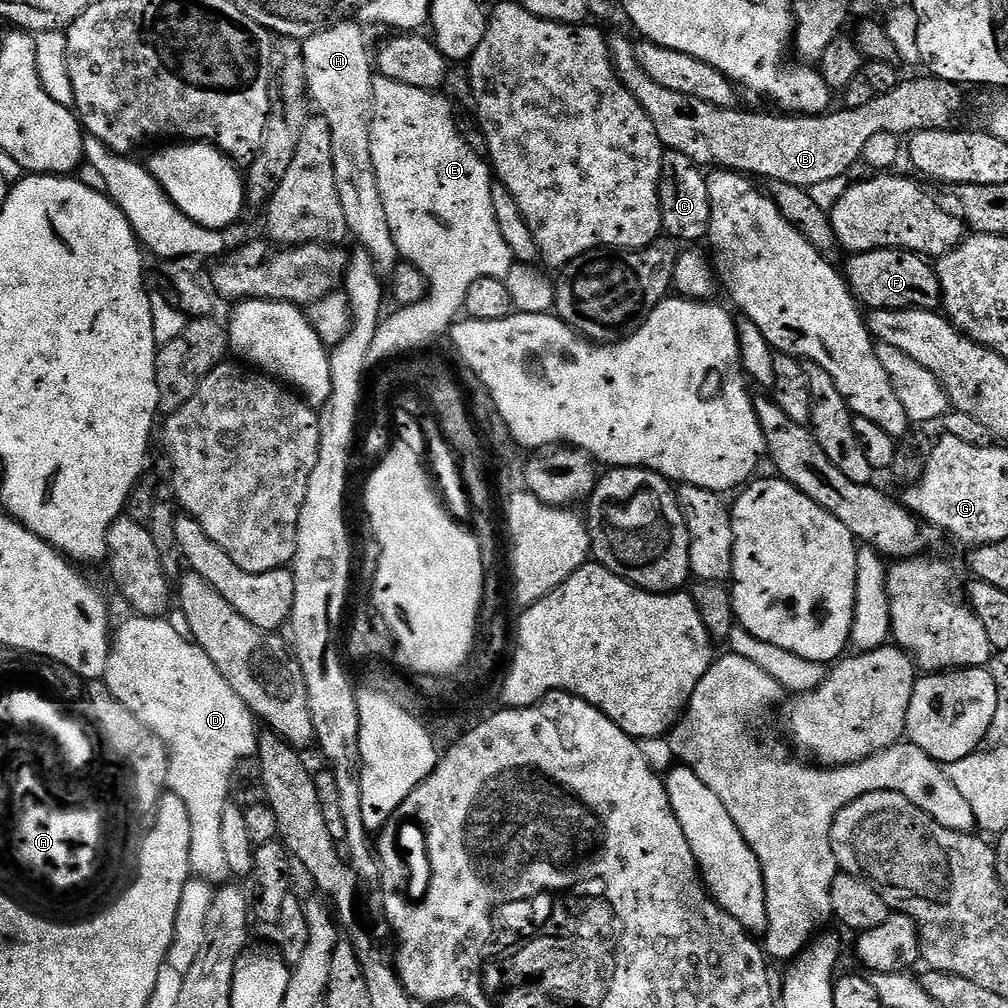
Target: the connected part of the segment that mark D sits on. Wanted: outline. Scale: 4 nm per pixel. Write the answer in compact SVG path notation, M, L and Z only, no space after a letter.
M135 614L129 615L129 617L129 620L121 622L120 629L117 632L115 629L114 635L111 637L108 669L104 672L102 679L115 700L122 702L126 706L126 710L130 710L130 714L134 714L134 718L142 721L164 743L165 748L168 749L168 783L166 788L169 793L172 792L171 795L175 799L181 800L186 806L186 818L190 822L190 866L192 867L192 876L207 880L213 886L223 885L232 876L232 871L222 847L222 810L226 810L226 806L230 803L230 776L234 773L236 764L238 764L240 759L255 757L256 755L258 747L257 717L253 716L252 711L248 708L248 704L242 702L242 698L238 698L238 694L234 694L230 682L226 682L226 678L218 670L218 666L214 666L214 662L210 662L208 655L196 645L195 640L189 638L183 631L180 633L171 624L171 619L157 618L155 616L137 616Z

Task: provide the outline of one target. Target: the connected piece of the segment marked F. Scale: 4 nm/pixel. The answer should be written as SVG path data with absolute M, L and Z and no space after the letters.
M879 248L847 257L846 279L852 295L865 309L917 308L936 310L942 304L942 277L925 257L901 248Z

